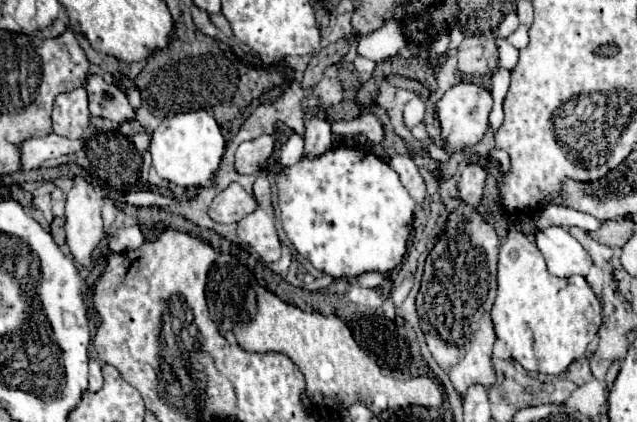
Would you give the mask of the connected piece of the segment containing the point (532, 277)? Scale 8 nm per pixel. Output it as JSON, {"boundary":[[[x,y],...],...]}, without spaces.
{"boundary":[[[511,229],[499,249],[499,289],[497,299],[491,309],[493,329],[497,339],[505,341],[507,349],[511,351],[511,357],[521,363],[531,373],[547,373],[547,375],[559,375],[563,373],[575,359],[585,355],[587,345],[597,337],[597,331],[601,327],[601,305],[593,293],[593,289],[587,285],[583,277],[569,277],[559,279],[549,275],[545,267],[545,259],[535,243],[531,243],[523,233]]]}

